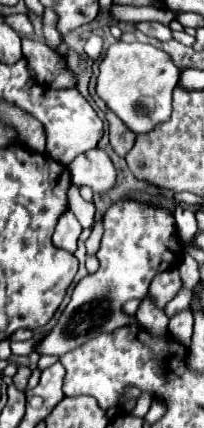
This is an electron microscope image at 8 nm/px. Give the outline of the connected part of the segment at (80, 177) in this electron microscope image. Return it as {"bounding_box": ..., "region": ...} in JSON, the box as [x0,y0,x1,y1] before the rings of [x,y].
{"bounding_box":[68,148,116,194],"region":[[[92,148],[82,156],[76,156],[68,164],[68,172],[74,184],[90,186],[94,194],[106,194],[116,186],[114,164],[102,148]]]}

